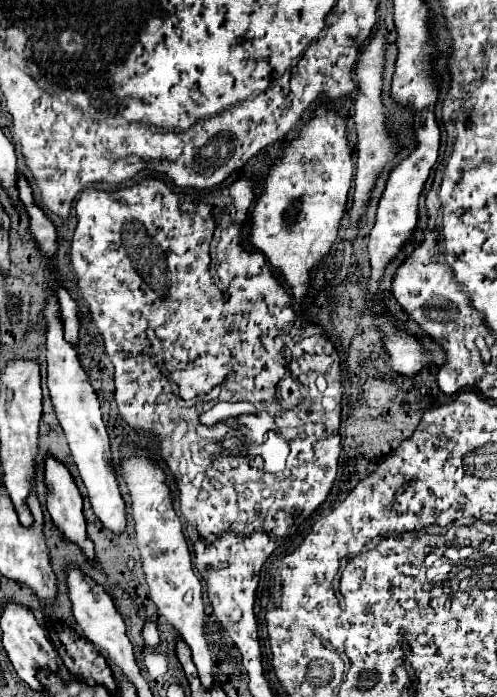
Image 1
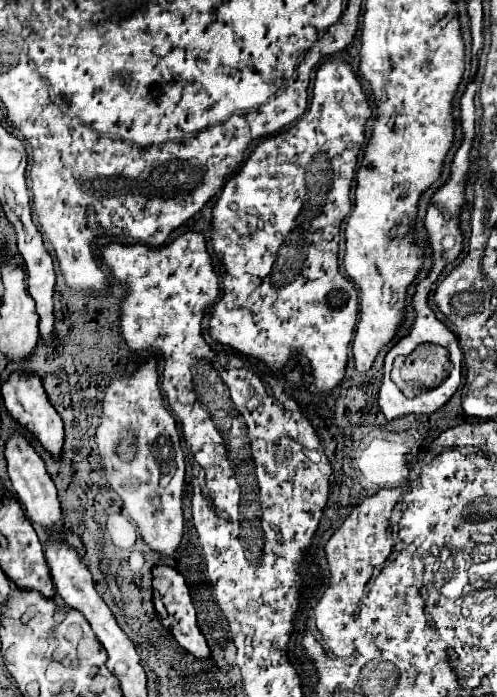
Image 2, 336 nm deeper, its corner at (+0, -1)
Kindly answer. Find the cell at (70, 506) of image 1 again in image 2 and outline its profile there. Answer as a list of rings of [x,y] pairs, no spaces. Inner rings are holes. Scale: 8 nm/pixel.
[[[13,372],[1,386],[1,396],[5,402],[7,412],[27,430],[31,430],[37,440],[43,444],[45,450],[49,450],[55,458],[59,458],[61,448],[63,448],[63,420],[53,408],[53,404],[47,398],[47,392],[43,388],[41,378],[37,374],[27,374],[27,372]]]

